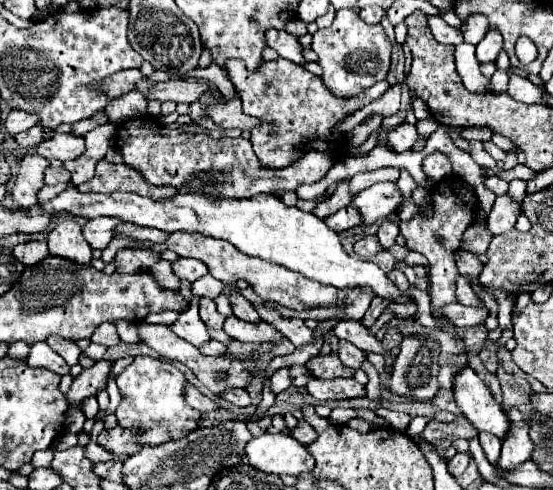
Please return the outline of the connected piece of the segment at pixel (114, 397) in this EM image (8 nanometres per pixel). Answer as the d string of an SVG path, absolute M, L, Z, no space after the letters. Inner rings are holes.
M112 362L111 372L109 374L109 380L108 380L108 384L107 384L107 388L106 388L106 391L107 391L107 393L109 395L110 403L109 403L108 408L105 411L101 412L102 419L105 419L109 414L114 413L116 408L117 408L117 406L121 402L121 394L119 392L119 389L117 387L117 384L115 382L115 379L113 377L113 373L112 373L112 368L113 368L114 364L115 364L115 362Z

